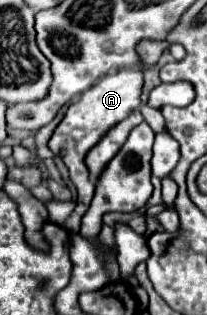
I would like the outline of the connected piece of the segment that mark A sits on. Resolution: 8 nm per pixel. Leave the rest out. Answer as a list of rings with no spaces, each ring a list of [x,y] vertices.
[[[135,65],[131,69],[123,69],[123,71],[117,71],[115,75],[103,77],[95,87],[85,91],[79,101],[69,105],[63,121],[57,125],[57,129],[53,131],[53,137],[49,139],[49,149],[53,151],[53,155],[63,159],[63,163],[67,165],[67,169],[71,173],[71,181],[77,187],[78,197],[75,211],[64,223],[64,227],[71,231],[71,234],[79,232],[83,211],[89,209],[91,199],[93,199],[93,189],[95,189],[95,185],[89,181],[89,173],[85,167],[87,151],[111,127],[115,127],[119,121],[123,121],[135,109],[141,109],[141,113],[145,115],[145,121],[153,127],[155,133],[159,133],[159,129],[165,129],[165,121],[163,121],[161,111],[153,111],[141,103],[141,89],[143,89],[143,65]]]

